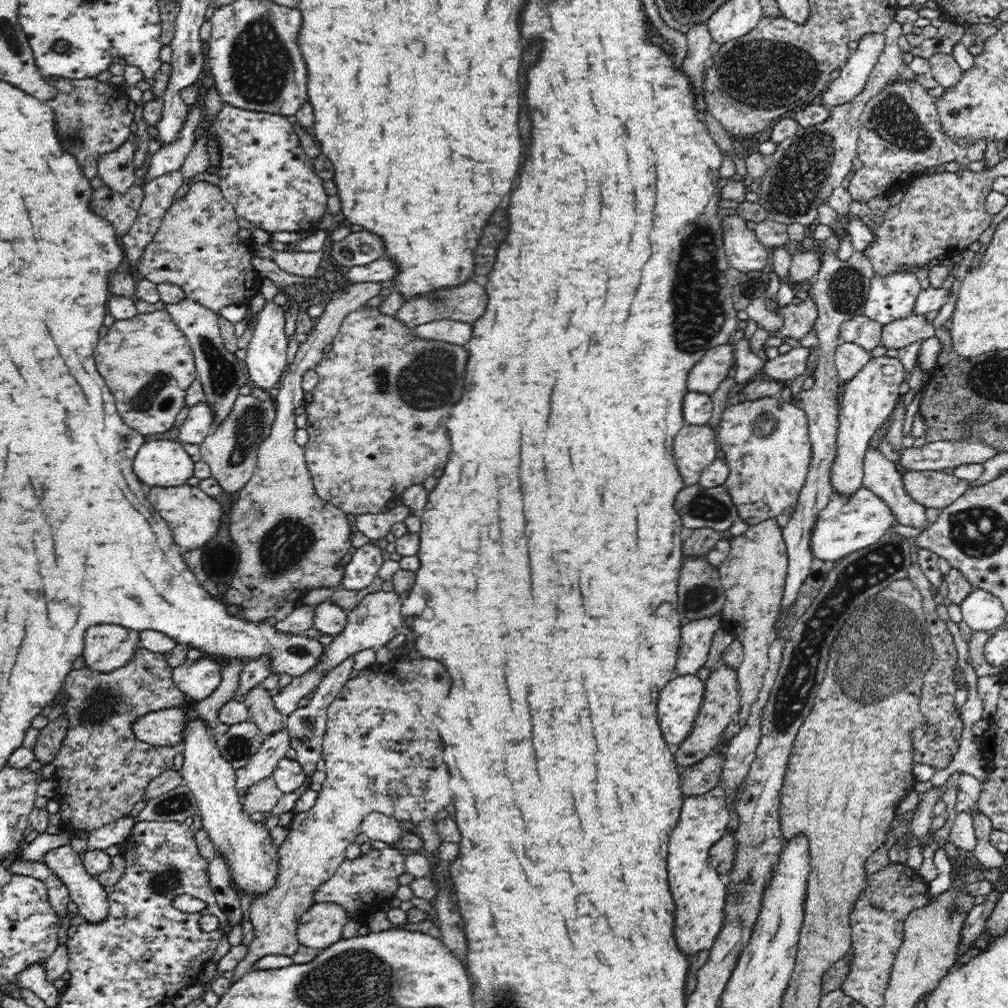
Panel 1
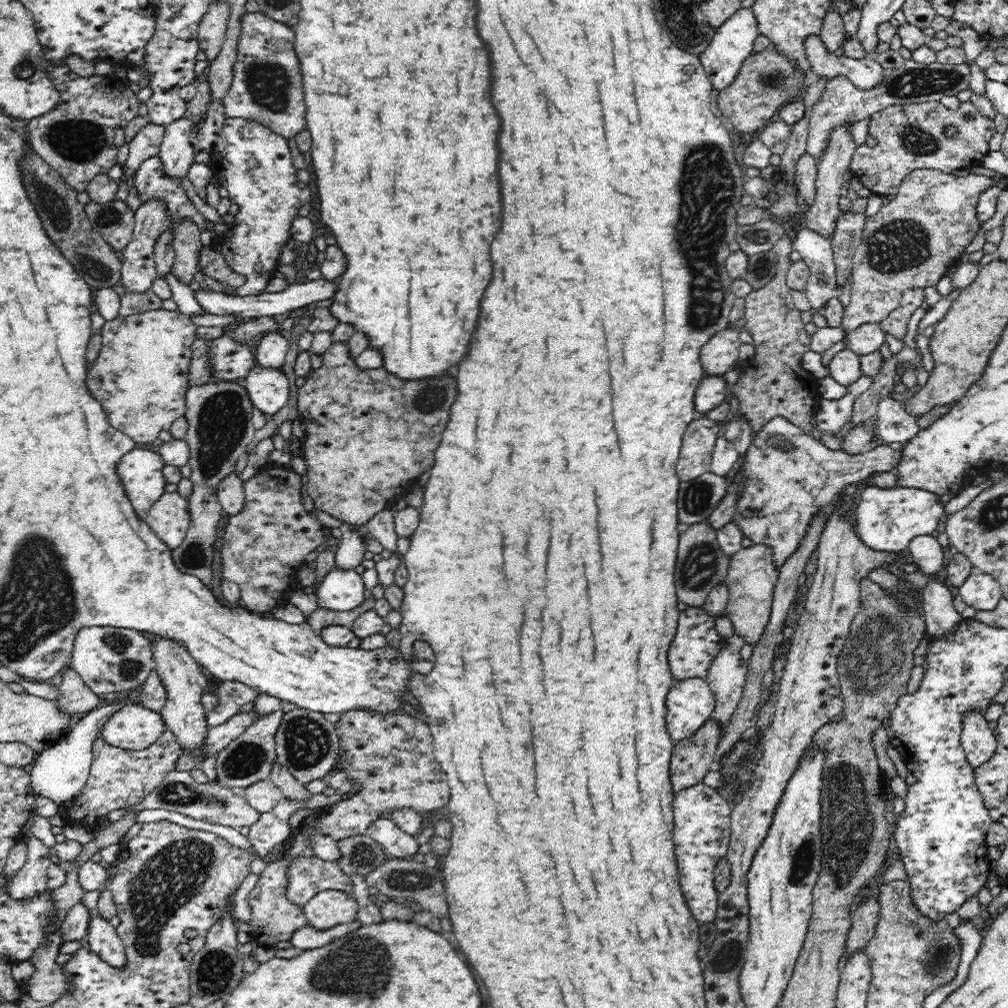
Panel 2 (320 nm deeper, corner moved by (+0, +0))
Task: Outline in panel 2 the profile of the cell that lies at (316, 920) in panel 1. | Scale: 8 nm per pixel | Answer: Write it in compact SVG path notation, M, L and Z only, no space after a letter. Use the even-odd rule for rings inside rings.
M325 890L318 892L301 906L307 924L316 929L330 929L357 919L358 903L350 892Z

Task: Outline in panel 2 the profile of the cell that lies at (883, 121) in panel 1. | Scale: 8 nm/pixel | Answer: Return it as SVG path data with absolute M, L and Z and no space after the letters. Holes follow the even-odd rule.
M940 101L923 102L918 104L892 105L883 108L871 116L869 123L870 136L874 136L878 142L873 146L858 146L855 148L850 164L853 174L870 193L874 195L896 195L902 180L910 175L910 172L918 169L938 170L945 174L953 174L956 170L962 170L981 164L982 159L990 150L988 146L994 138L997 126L995 122L986 119L972 102L965 102L957 110L949 110ZM946 126L955 126L957 137L950 139L944 135Z

